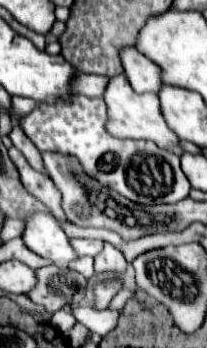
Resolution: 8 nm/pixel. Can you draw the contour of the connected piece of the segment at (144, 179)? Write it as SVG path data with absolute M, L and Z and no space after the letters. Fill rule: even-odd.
M75 95L69 103L57 105L41 103L21 121L25 135L37 145L39 151L73 153L91 177L115 189L123 197L129 197L135 203L141 205L177 203L189 195L191 185L181 171L177 155L159 149L151 141L117 139L109 135L105 125L107 125L105 101L89 99L85 95Z

